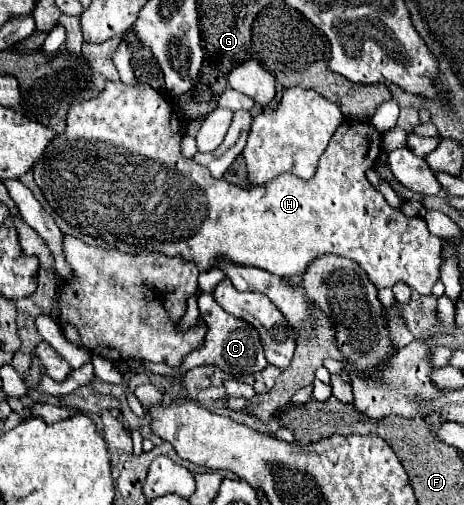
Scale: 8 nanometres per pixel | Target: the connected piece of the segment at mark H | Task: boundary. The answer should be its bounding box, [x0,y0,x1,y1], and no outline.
[33,82,443,294]

